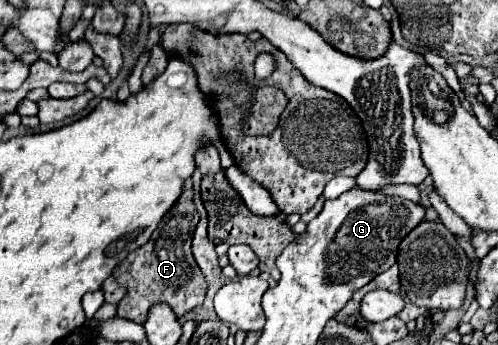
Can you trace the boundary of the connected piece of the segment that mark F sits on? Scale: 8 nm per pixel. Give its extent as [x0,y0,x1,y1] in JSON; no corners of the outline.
[113,178,207,324]

